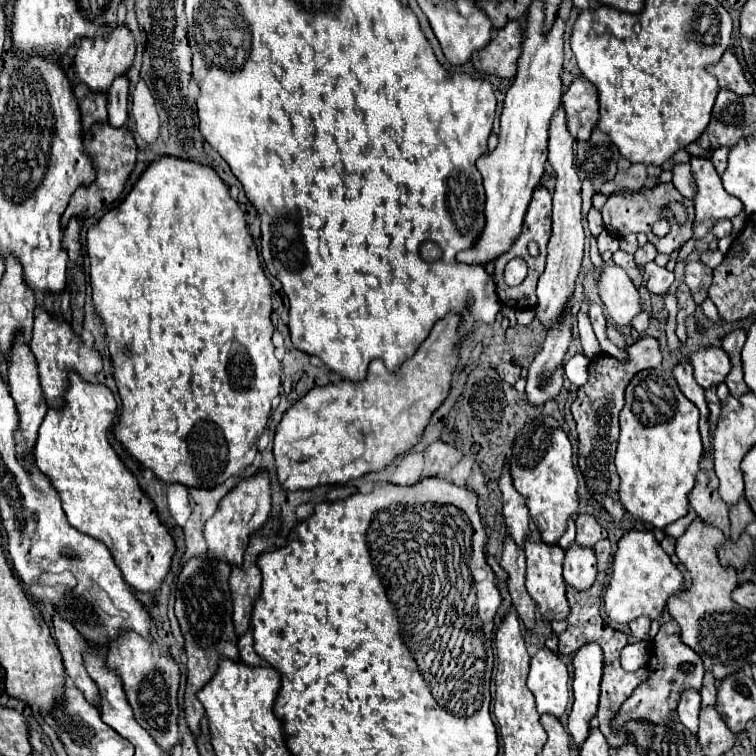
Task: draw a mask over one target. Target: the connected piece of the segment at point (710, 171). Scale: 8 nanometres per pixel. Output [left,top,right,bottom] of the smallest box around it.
[691,158,743,240]

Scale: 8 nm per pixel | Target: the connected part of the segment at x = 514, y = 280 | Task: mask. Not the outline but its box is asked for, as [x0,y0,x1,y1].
[505,258,527,286]

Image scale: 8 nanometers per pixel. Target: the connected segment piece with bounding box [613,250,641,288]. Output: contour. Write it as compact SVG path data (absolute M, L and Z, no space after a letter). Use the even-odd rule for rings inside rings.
M617 250L617 252L613 254L613 260L615 260L617 266L621 266L621 268L627 272L627 276L629 276L629 278L633 280L633 284L639 288L641 286L641 274L637 272L637 264L635 264L633 254L623 252L623 250Z

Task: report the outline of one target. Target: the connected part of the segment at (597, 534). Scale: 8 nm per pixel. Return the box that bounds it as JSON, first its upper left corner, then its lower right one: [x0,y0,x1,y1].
[577,514,607,548]

